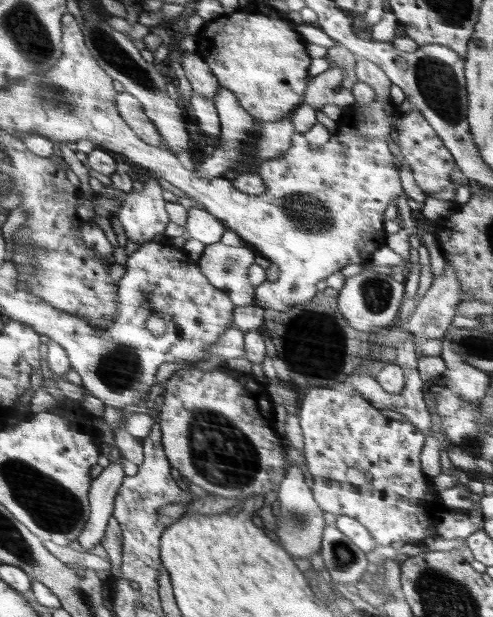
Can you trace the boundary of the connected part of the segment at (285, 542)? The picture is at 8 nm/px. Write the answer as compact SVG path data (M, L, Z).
M292 466L291 469L287 469L287 475L274 495L274 499L279 500L279 516L274 517L279 528L273 535L276 535L278 543L296 558L310 559L319 552L322 546L322 533L327 527L323 518L324 511L314 501L312 491L313 489L309 489L305 483L301 467Z

